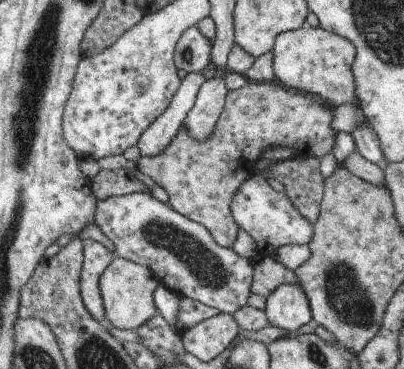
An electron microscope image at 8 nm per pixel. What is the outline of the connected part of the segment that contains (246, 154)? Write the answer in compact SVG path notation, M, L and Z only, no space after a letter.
M249 81L243 88L232 90L227 95L226 105L217 121L215 132L207 140L196 141L196 138L190 135L188 128L181 128L180 135L174 139L172 145L162 155L151 158L140 157L136 167L166 191L168 203L176 211L194 221L203 223L210 229L210 233L213 233L215 240L220 245L231 248L234 247L238 233L240 233L240 229L238 229L240 227L233 214L233 197L241 185L252 175L250 165L266 148L274 146L288 146L297 155L314 156L315 158L330 153L336 133L328 126L332 118L332 111L333 109L328 108L318 98L286 89L276 81Z

